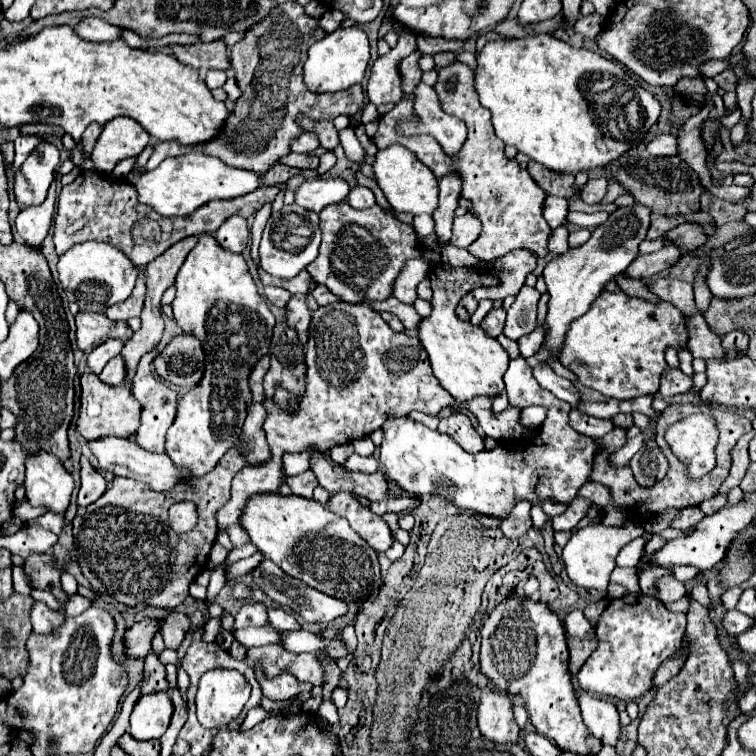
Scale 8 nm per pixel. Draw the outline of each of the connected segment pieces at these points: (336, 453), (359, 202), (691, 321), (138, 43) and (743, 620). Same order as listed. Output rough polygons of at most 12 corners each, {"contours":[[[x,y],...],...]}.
{"contours":[[[352,444],[334,446],[330,456],[334,462],[344,464],[354,454]],[[354,186],[348,204],[370,208],[376,198],[370,188]],[[702,314],[686,316],[694,358],[722,358],[722,338]],[[122,30],[122,38],[130,48],[146,50],[146,40],[136,32]],[[728,610],[722,624],[728,634],[738,636],[754,624],[750,616]]]}

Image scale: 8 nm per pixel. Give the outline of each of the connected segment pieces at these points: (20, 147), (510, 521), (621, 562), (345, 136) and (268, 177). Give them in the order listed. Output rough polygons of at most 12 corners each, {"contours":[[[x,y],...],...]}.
{"contours":[[[18,136],[14,168],[30,156],[38,144],[38,136]],[[520,502],[502,520],[506,538],[522,538],[532,528],[530,502]],[[634,538],[616,556],[618,566],[634,568],[644,554],[644,538]],[[350,126],[340,130],[346,156],[372,176],[372,166],[364,162],[366,152]],[[274,164],[262,174],[266,186],[284,184],[302,170]]]}

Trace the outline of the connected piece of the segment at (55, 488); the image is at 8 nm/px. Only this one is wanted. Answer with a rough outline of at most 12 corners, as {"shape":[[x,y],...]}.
{"shape":[[26,456],[26,498],[64,514],[74,490],[62,462]]}

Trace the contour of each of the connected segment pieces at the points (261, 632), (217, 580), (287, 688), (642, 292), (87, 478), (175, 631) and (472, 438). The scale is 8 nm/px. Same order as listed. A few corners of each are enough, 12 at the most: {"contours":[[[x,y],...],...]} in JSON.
{"contours":[[[244,628],[234,638],[244,646],[264,646],[278,640],[274,630]],[[222,566],[212,570],[206,606],[218,596],[226,584]],[[280,674],[262,684],[266,698],[294,700],[312,686],[290,674]],[[616,278],[618,286],[630,294],[650,302],[660,302],[656,294],[642,280]],[[80,458],[78,506],[96,502],[108,488],[104,476]],[[186,614],[160,620],[166,648],[176,650],[190,628]],[[462,412],[440,420],[438,430],[466,452],[484,450],[484,438]]]}

